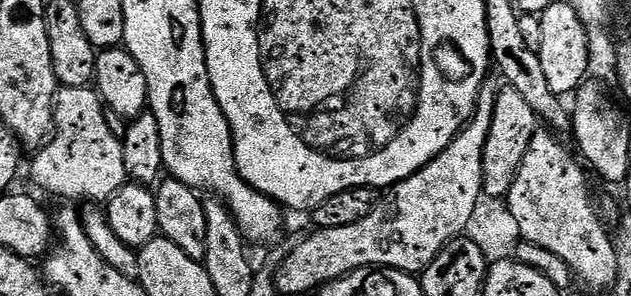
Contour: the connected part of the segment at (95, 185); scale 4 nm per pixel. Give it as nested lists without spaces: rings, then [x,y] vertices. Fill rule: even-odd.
[[[93,86],[62,87],[54,97],[52,134],[45,146],[35,154],[39,155],[30,163],[31,181],[40,190],[47,191],[50,195],[59,195],[62,201],[87,199],[87,204],[98,205],[111,199],[120,188],[126,186],[128,178],[124,169],[124,155],[121,152],[122,140],[117,134],[114,136],[114,131],[106,124],[106,119],[108,120],[107,112]]]

